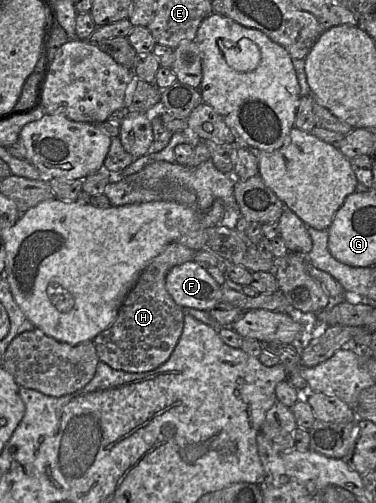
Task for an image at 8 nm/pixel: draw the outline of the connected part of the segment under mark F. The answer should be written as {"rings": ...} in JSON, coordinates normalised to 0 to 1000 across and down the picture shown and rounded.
{"rings":[[[513,517],[455,533],[441,547],[439,569],[484,612],[556,618],[588,598],[590,569],[543,529]]]}

